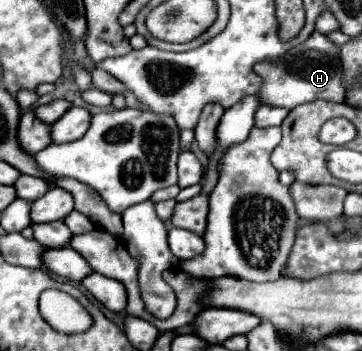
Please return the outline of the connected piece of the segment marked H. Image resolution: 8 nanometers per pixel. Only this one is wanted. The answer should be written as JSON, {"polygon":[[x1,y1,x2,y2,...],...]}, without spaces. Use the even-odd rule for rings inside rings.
{"polygon":[[312,32,312,36,304,42,294,46,290,52,286,52,278,60,264,60,254,66,258,76,262,78,260,86,260,102,268,106,280,106,286,110,292,110,304,102,314,102,314,100,330,100,330,102,344,102,346,90,342,88,342,68,338,60,338,48,320,32]]}

